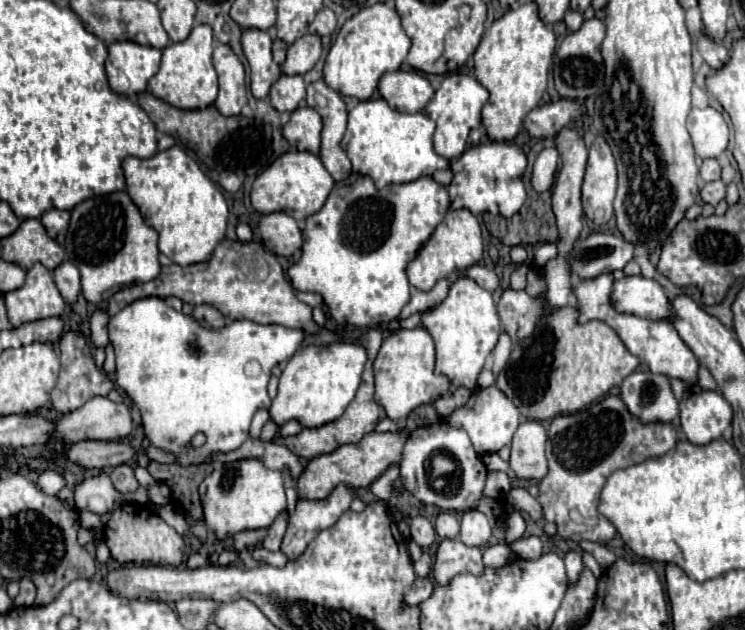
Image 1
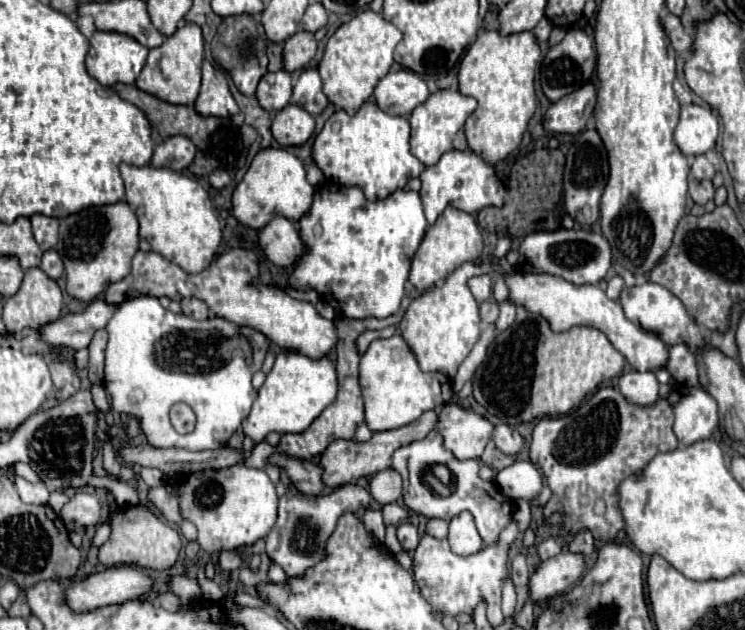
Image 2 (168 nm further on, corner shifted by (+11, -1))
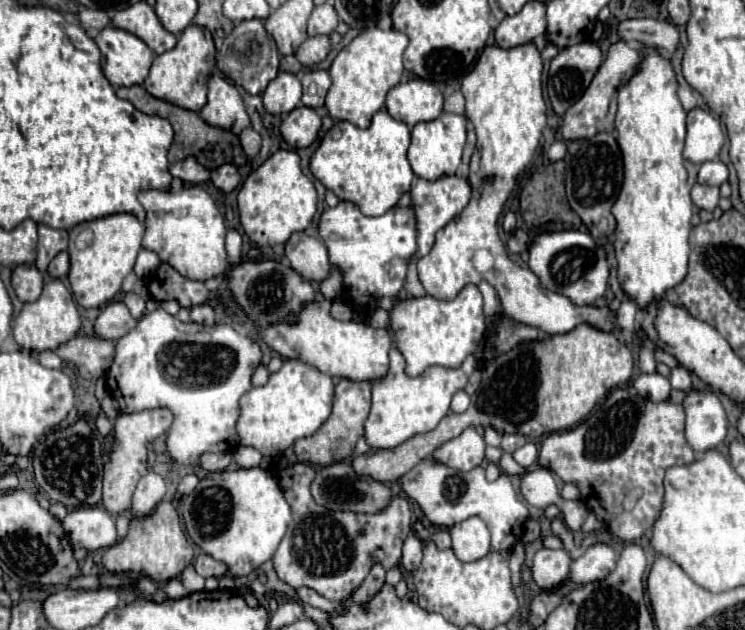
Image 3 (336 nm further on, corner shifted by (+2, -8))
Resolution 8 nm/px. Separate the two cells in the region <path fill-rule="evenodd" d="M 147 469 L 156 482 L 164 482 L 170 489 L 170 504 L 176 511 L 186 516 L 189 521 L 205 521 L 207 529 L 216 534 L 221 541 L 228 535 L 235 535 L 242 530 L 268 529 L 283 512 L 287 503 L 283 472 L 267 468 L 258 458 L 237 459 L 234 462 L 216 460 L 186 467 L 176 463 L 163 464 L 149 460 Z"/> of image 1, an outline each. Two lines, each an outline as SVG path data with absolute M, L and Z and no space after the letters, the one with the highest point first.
M258 458L237 459L234 462L211 461L213 471L199 485L204 521L207 529L219 540L242 530L268 529L285 509L285 476L271 470Z
M149 460L147 469L156 482L164 482L170 489L170 504L176 511L189 521L204 521L199 485L212 473L211 461L185 467L176 463L163 464Z

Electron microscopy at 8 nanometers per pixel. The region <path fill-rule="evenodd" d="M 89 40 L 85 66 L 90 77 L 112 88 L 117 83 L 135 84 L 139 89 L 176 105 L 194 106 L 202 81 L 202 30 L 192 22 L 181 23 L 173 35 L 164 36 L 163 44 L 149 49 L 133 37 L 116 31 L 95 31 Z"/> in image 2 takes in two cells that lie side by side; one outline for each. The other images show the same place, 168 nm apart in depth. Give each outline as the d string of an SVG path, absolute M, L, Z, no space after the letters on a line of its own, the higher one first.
M192 22L181 23L173 35L164 36L162 45L149 49L135 86L167 103L194 106L200 92L202 64L206 58L206 55L203 55L203 47L206 48L206 45L201 27Z
M95 31L89 40L85 66L90 77L103 86L112 88L117 83L134 84L145 65L149 48L133 37L116 31Z

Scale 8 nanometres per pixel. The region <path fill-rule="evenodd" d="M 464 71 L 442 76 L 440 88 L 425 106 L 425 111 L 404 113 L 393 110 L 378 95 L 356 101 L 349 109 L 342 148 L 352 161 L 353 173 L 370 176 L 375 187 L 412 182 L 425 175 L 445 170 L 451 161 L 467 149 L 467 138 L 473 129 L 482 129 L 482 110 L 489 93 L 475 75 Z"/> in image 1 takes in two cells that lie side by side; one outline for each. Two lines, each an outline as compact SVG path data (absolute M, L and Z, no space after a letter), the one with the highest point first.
M464 71L449 73L442 76L440 88L436 86L435 93L425 106L425 113L436 124L433 136L435 150L443 158L454 161L467 149L467 138L473 129L482 129L482 110L488 100L489 93L475 75Z
M376 95L369 100L356 101L349 109L341 145L352 161L353 173L370 176L375 187L381 188L392 183L412 182L425 175L434 176L437 170L451 166L451 161L435 150L435 131L436 124L425 111L399 112Z

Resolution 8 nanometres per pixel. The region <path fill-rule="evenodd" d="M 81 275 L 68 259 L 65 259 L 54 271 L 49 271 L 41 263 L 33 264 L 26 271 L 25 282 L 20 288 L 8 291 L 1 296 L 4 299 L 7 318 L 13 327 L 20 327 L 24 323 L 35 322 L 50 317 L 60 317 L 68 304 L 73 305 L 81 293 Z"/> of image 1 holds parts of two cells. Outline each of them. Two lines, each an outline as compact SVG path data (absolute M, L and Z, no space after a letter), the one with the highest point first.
M65 259L53 271L53 277L65 303L73 305L82 291L81 275L77 266L74 266L68 259Z
M41 263L33 264L26 271L25 282L20 288L1 295L7 318L13 327L50 317L60 317L67 305L54 282L53 271Z

